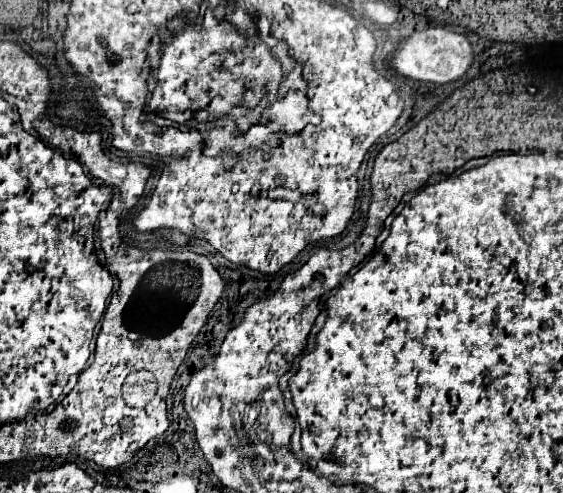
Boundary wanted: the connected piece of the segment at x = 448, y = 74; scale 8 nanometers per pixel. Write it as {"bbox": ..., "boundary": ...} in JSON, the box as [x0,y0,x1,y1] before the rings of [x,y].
{"bbox":[391,25,473,84],"boundary":[[[429,25],[427,30],[411,34],[405,42],[401,42],[391,56],[391,66],[407,78],[421,80],[421,82],[431,82],[431,84],[447,84],[447,82],[457,82],[459,78],[465,76],[465,72],[473,64],[473,48],[467,38],[455,31],[447,30],[447,27],[439,28],[437,25]]]}

